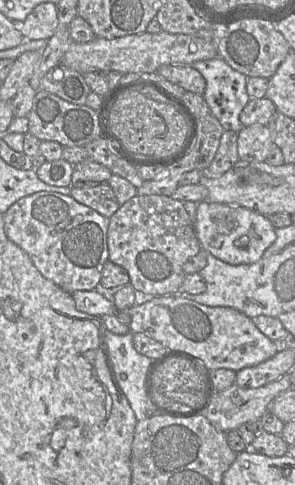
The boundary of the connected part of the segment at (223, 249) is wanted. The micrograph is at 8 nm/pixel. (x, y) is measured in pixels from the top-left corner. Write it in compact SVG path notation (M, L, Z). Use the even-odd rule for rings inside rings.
M209 201L197 203L194 230L202 250L231 265L257 262L276 240L275 227L266 216L242 206Z

